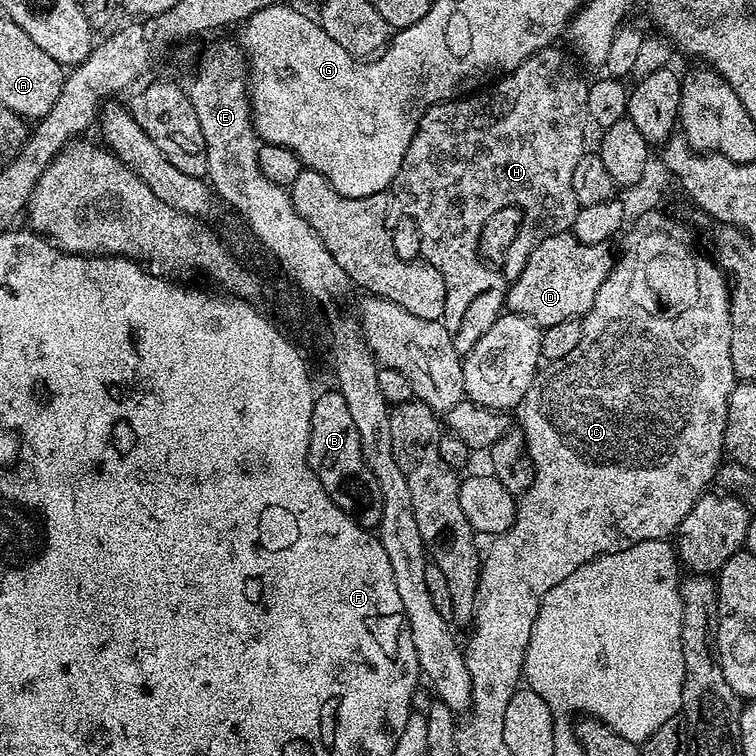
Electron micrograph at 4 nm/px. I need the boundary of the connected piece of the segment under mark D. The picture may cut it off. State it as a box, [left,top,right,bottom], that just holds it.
[506,231,614,329]

